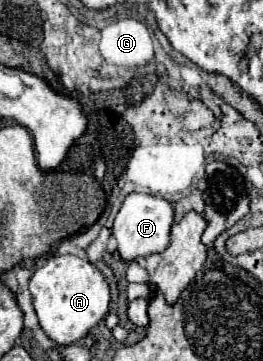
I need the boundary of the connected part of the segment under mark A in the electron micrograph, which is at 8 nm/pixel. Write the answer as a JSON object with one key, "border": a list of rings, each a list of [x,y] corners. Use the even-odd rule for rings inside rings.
{"border":[[[54,255],[30,277],[30,295],[42,331],[56,345],[72,345],[84,339],[108,313],[110,287],[88,259],[78,255]]]}

